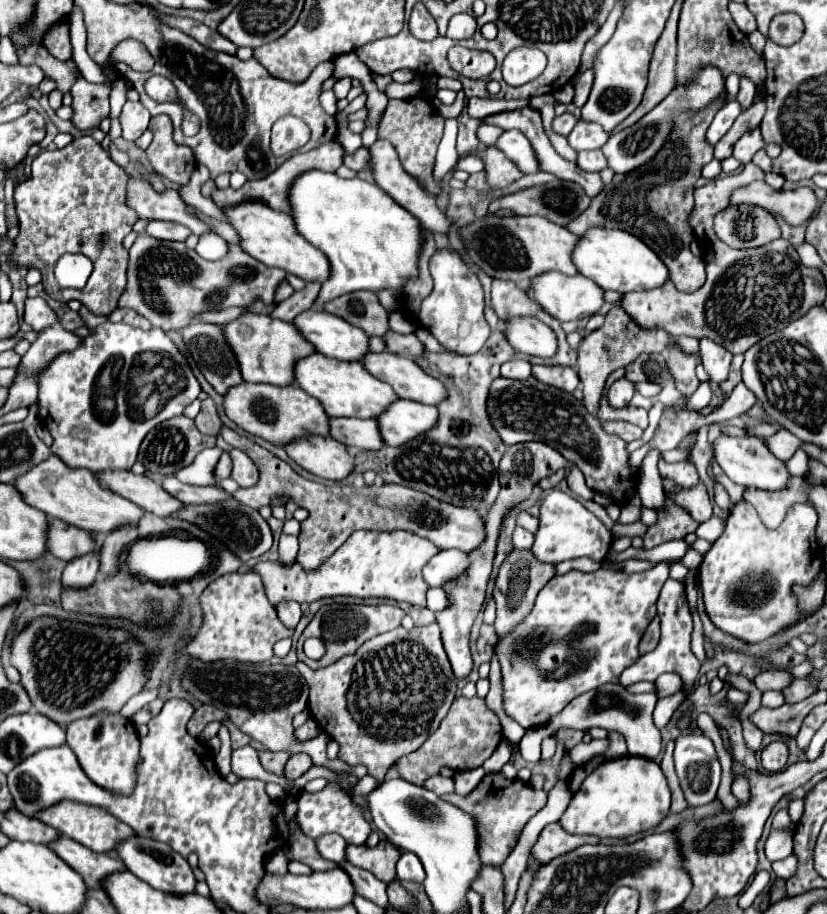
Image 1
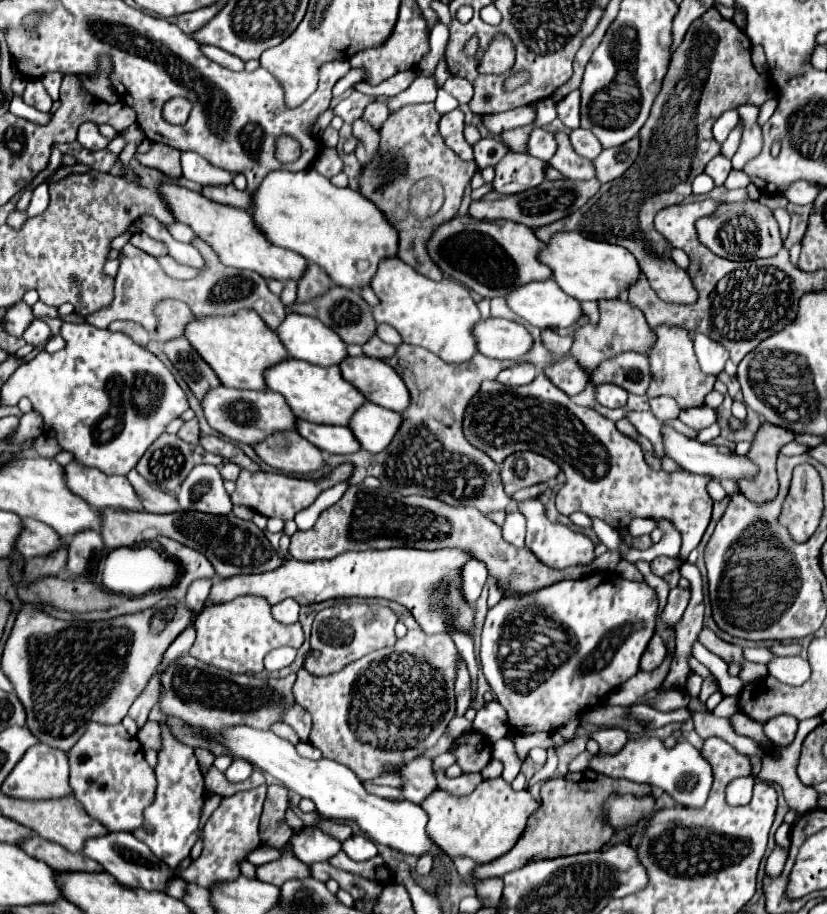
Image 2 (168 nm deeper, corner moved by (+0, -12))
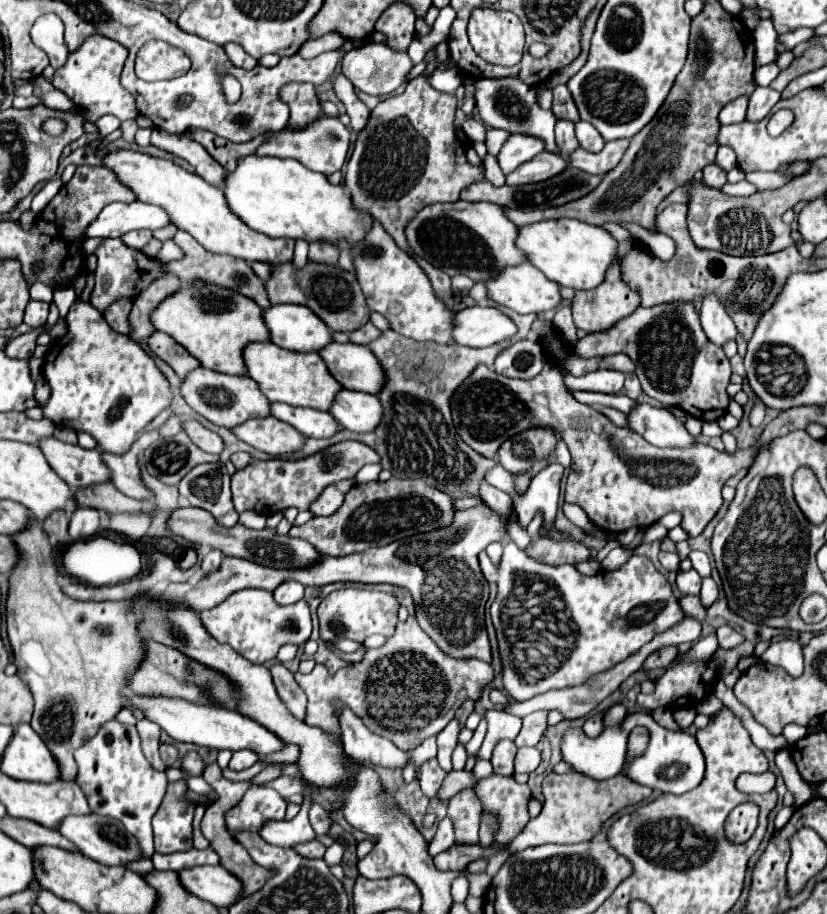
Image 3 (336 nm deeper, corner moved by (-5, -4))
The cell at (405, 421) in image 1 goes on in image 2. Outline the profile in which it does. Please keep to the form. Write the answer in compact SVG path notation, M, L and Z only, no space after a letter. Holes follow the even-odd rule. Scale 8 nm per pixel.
M373 402L361 406L353 418L349 428L353 430L355 438L363 446L363 450L377 454L383 452L393 436L397 436L397 428L401 426L401 414L389 408L381 408Z

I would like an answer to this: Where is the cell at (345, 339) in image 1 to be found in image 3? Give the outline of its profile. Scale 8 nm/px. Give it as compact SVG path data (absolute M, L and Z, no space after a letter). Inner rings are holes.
M278 304L262 312L270 340L286 350L318 352L332 342L330 328L306 306Z

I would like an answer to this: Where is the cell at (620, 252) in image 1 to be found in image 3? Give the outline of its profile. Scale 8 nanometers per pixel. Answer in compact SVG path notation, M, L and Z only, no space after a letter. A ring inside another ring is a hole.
M562 218L562 220L542 220L538 224L528 224L518 230L518 250L524 252L526 260L544 272L548 280L558 282L560 286L570 286L574 290L592 290L596 288L618 256L618 242L604 232L600 226L590 226L580 220Z

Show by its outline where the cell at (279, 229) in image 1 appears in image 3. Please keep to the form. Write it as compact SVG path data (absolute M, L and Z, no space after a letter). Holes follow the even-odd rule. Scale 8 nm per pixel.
M116 150L104 156L102 164L118 176L118 180L134 190L136 200L146 204L156 204L170 216L170 222L194 236L206 250L216 254L230 254L248 262L260 260L268 264L282 264L292 260L294 252L294 240L290 238L270 238L262 236L254 230L250 230L246 224L242 224L240 218L236 218L224 200L224 192L206 180L202 180L198 174L192 174L178 164L154 158L142 152L132 150Z

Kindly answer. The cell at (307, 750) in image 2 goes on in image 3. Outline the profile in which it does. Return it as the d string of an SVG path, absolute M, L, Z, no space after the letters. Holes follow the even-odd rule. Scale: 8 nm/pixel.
M288 745L279 752L275 752L273 754L265 756L263 760L265 762L294 763L298 759L299 755L300 755L300 750L298 746Z

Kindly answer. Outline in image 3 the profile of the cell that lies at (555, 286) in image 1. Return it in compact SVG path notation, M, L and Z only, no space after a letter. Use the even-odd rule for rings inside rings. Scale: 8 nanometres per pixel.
M518 264L514 268L504 268L502 272L498 272L498 276L494 280L484 282L488 288L488 298L494 300L496 304L502 304L518 314L540 314L546 310L554 310L556 306L560 306L560 292L558 292L558 284L548 280L542 272L538 272L534 266L530 264Z

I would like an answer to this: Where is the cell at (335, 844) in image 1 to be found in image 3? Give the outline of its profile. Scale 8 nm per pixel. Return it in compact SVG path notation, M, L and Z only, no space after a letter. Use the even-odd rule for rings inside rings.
M302 804L302 810L296 814L294 820L278 822L278 820L268 820L262 824L262 832L258 832L266 842L274 846L294 846L302 844L306 840L314 840L316 834L308 822L308 806Z

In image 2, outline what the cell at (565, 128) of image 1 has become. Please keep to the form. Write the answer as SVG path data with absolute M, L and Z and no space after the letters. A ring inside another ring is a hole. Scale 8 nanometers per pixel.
M537 128L531 132L529 136L529 142L527 142L527 148L531 156L543 160L543 162L549 162L553 158L553 154L557 152L557 140L555 140L555 134L549 132L549 130L543 130L543 128Z

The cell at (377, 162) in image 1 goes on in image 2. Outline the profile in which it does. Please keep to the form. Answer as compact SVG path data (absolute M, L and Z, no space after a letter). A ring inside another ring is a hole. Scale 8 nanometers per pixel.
M355 120L353 122L353 134L359 138L359 146L355 150L357 160L361 164L361 168L367 168L373 160L373 156L377 156L377 148L379 148L379 134L363 120Z

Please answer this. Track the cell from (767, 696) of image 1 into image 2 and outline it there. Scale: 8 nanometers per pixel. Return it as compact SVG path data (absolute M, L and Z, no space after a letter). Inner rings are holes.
M773 716L773 720L767 720L763 724L763 732L765 736L775 742L775 744L791 744L797 732L797 720L793 720L793 716Z

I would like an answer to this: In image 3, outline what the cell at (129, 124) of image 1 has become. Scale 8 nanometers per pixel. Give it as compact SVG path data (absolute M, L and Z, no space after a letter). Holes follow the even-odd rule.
M166 240L162 250L154 258L158 258L158 262L172 262L172 260L180 260L182 256L184 252L174 244L174 240Z

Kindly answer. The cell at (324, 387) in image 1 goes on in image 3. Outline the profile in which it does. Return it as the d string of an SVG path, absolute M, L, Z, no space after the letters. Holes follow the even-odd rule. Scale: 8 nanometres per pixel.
M250 342L244 348L246 374L262 388L262 394L270 402L284 402L290 406L306 406L316 410L328 410L334 396L342 386L330 376L326 364L316 352L292 352L278 348L272 342Z

